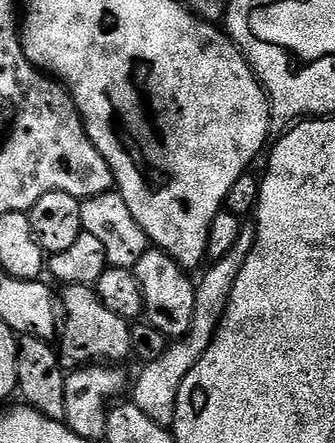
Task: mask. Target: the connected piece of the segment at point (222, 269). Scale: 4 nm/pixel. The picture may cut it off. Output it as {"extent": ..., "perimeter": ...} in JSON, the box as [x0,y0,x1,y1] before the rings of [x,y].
{"extent":[130,224,255,427],"perimeter":[[[241,224],[240,234],[238,240],[234,242],[234,247],[230,247],[230,251],[226,251],[226,255],[222,255],[222,259],[212,261],[203,270],[203,273],[205,272],[204,278],[195,282],[194,319],[190,323],[190,331],[185,337],[173,340],[167,346],[164,354],[140,369],[142,370],[140,378],[137,379],[130,397],[135,405],[144,411],[154,423],[165,427],[171,426],[176,414],[178,391],[182,387],[186,375],[190,375],[190,371],[200,362],[202,355],[206,355],[206,347],[210,347],[216,334],[216,328],[224,318],[224,312],[230,299],[230,291],[234,291],[234,279],[238,279],[238,271],[242,271],[242,263],[246,263],[246,259],[254,247],[255,238],[255,224]]]}

